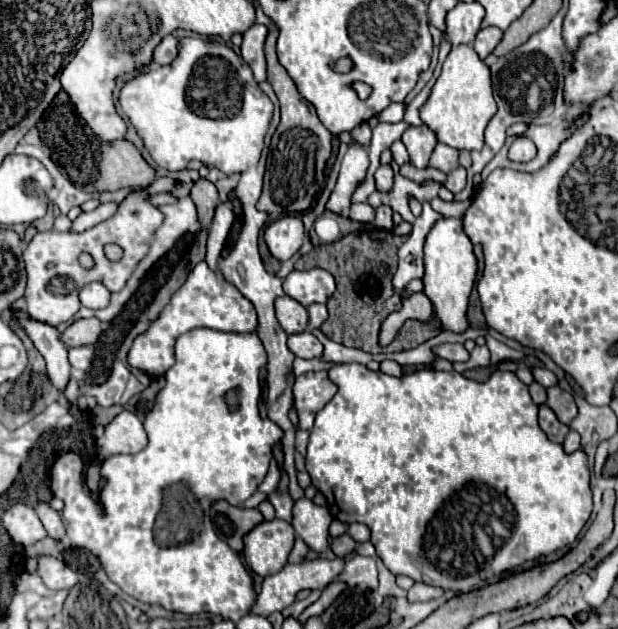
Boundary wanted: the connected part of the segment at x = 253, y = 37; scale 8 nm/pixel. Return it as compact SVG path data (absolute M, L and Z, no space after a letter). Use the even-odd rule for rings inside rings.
M256 23L248 31L244 31L244 41L242 41L242 57L252 67L258 83L266 81L266 59L264 59L266 35L268 35L268 29Z

